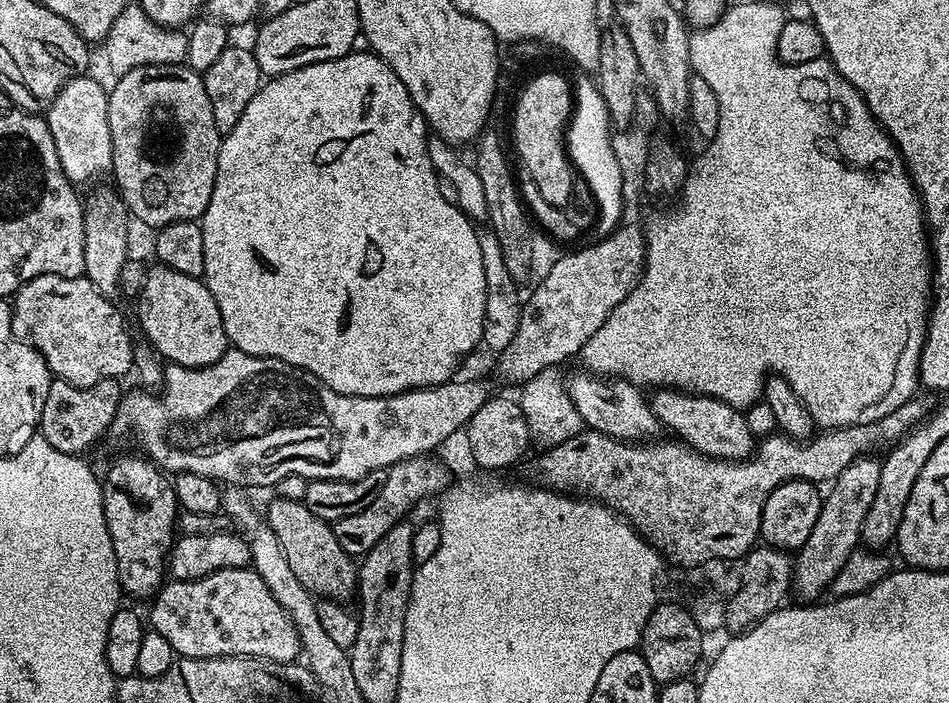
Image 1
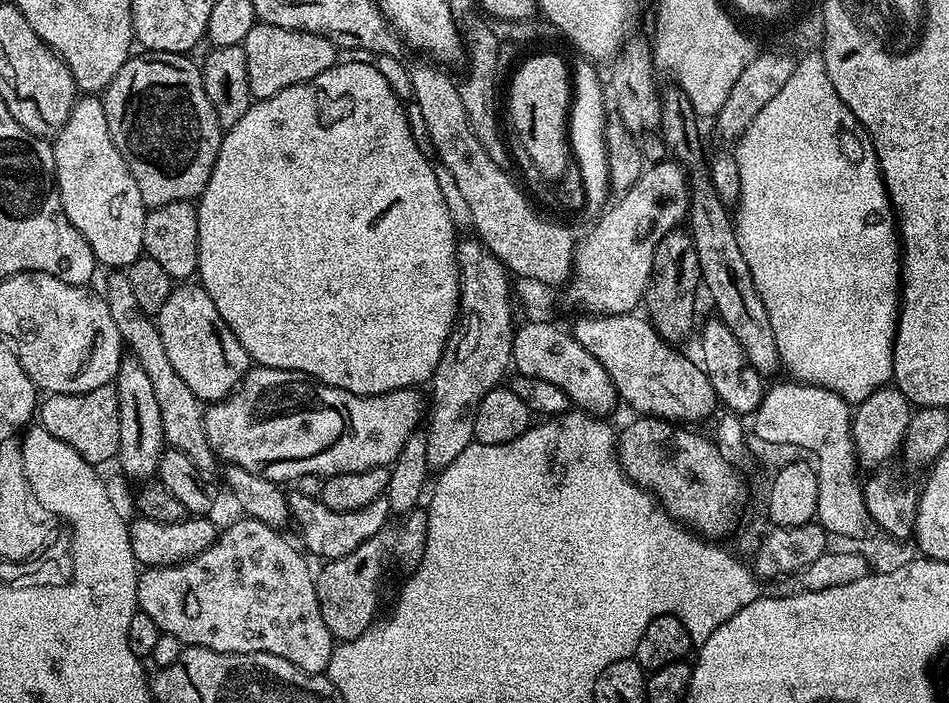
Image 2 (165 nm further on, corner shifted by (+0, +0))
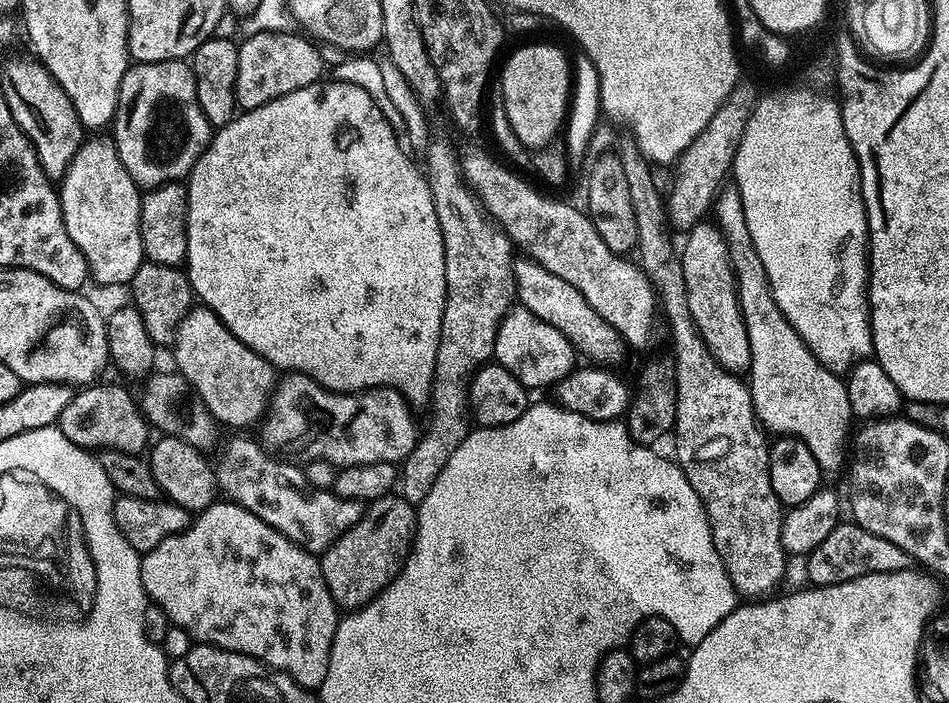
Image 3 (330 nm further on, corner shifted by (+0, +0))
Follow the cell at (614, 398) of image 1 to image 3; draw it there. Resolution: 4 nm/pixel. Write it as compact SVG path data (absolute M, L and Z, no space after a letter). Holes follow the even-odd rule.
M513 306L502 318L495 336L493 357L503 368L510 370L510 374L514 374L514 378L518 378L518 382L522 382L525 388L548 388L566 379L572 368L572 356L574 349L571 342L558 330L554 330L554 326L530 314L530 310Z

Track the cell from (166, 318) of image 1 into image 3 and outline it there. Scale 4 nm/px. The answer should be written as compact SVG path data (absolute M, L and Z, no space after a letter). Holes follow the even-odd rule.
M203 306L189 309L176 330L174 350L175 367L180 375L188 379L212 417L221 425L229 424L236 428L232 430L248 430L244 428L265 419L278 385L277 369L266 358L254 354L250 346L234 338L211 310Z

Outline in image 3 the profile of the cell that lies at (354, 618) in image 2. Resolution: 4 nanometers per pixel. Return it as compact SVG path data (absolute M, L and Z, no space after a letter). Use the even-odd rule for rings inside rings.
M389 494L371 501L365 507L364 515L346 534L338 537L319 557L322 578L326 578L326 586L337 606L344 610L355 610L368 604L383 590L400 572L400 566L412 551L412 542L416 530L417 509L406 502L399 494Z

